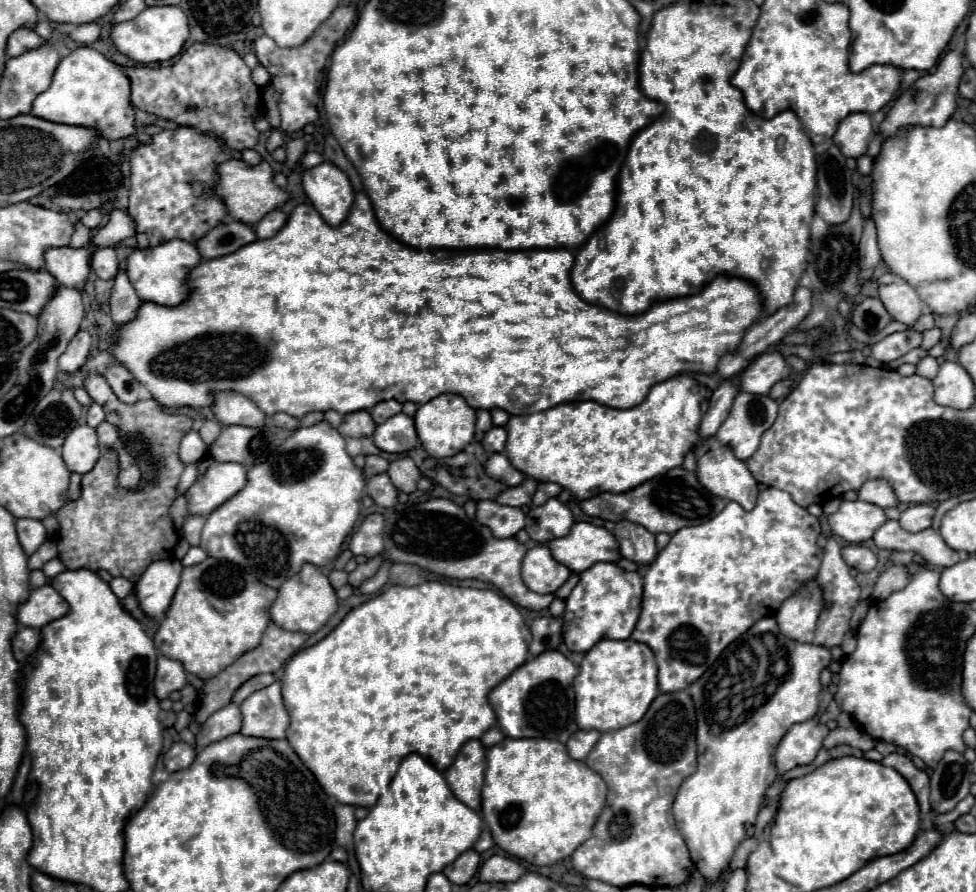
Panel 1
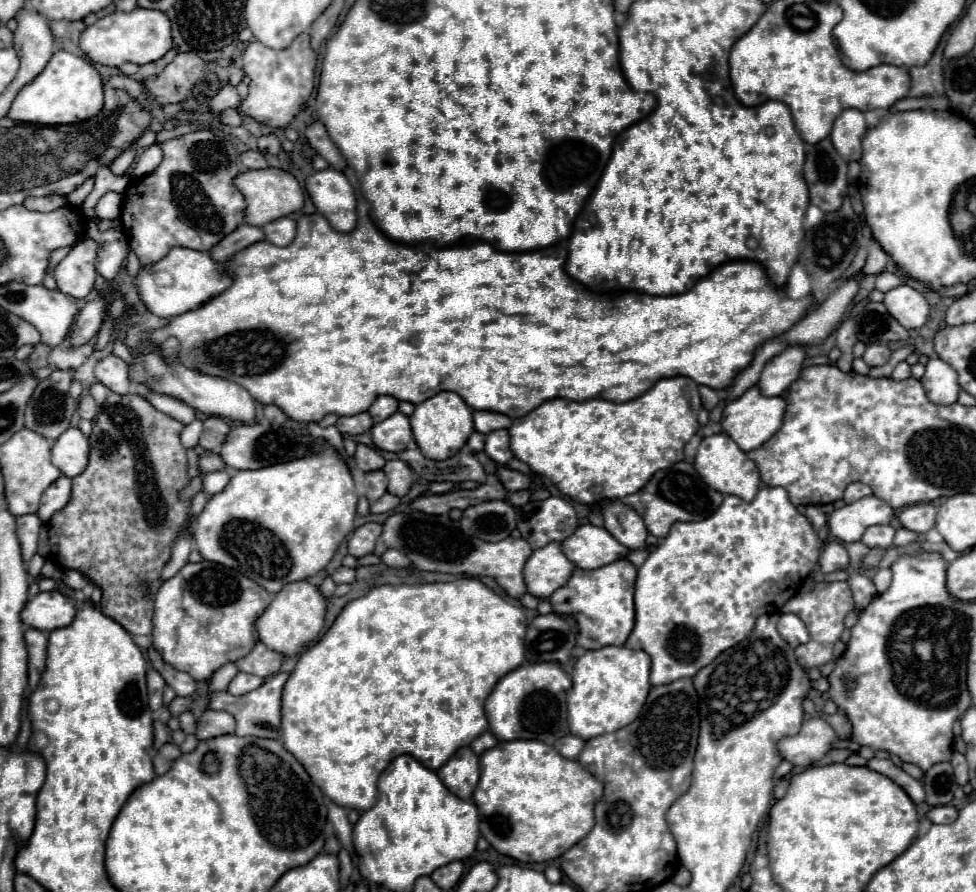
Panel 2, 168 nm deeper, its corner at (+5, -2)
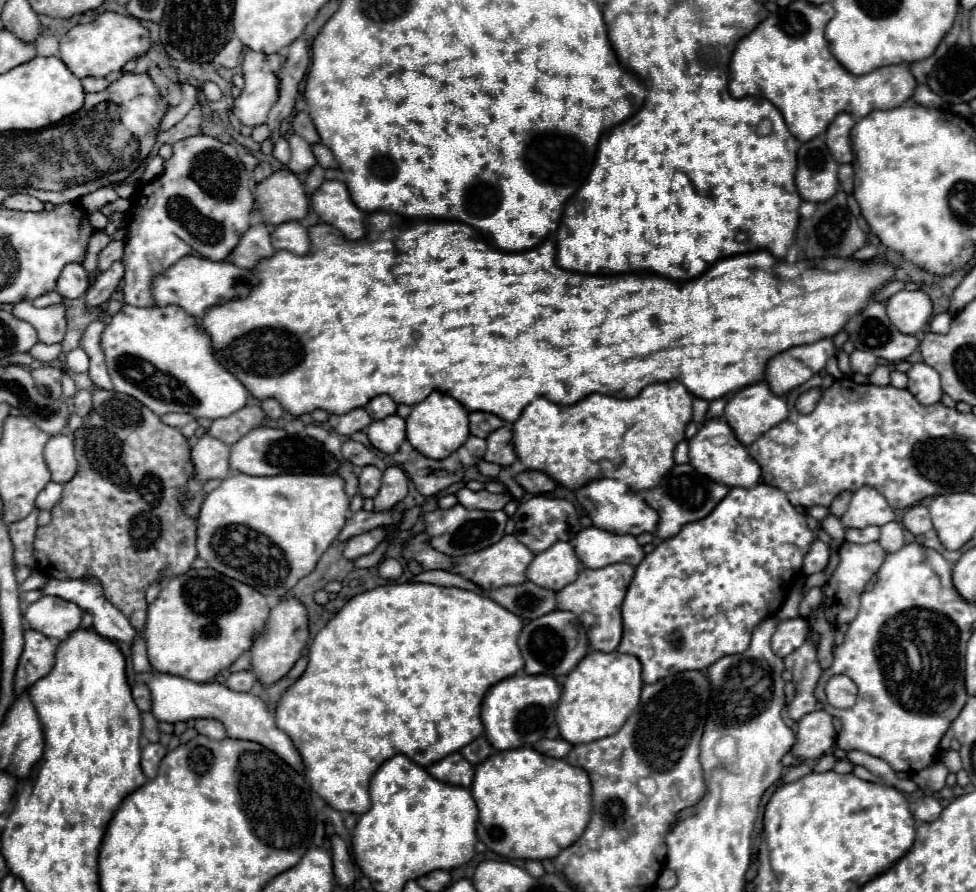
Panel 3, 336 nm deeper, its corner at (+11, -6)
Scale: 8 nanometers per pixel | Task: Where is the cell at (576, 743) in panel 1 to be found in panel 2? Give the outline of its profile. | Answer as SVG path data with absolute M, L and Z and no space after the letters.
M565 735L553 743L555 751L559 751L567 759L577 759L583 745L585 745L585 741L581 737L575 737L575 735Z

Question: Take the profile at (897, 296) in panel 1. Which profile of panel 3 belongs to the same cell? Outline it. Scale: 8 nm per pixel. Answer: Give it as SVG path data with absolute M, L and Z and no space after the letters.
M915 289L915 291L899 291L887 301L887 315L891 323L901 331L915 335L919 333L927 321L931 319L931 299L927 297L925 291Z

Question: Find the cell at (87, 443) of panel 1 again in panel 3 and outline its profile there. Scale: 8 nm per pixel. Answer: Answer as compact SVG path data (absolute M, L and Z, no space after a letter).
M59 433L53 435L45 445L45 461L51 471L51 479L55 483L67 483L73 479L77 471L77 459L75 459L75 447L73 437Z

